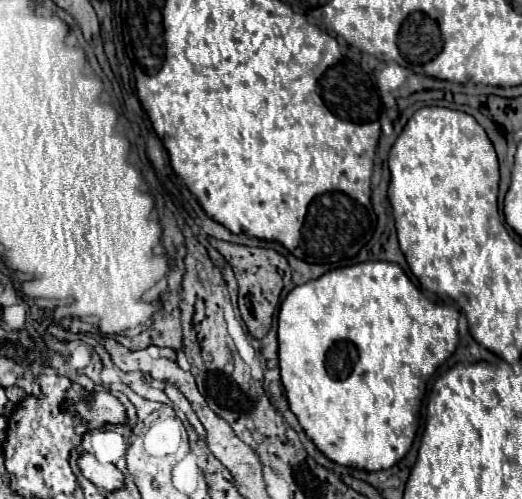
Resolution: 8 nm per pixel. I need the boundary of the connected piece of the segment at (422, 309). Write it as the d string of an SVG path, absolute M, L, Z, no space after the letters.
M365 261L365 263L351 265L351 267L339 267L339 269L323 273L319 279L311 279L303 285L297 285L279 306L278 363L289 407L297 415L301 427L305 429L307 437L317 445L317 449L339 465L357 467L365 471L381 471L381 469L389 469L395 463L399 463L413 445L418 428L419 409L426 393L427 382L435 373L435 369L453 355L459 343L457 319L459 319L459 309L455 307L455 303L439 301L435 297L429 299L429 295L421 291L397 263L389 263L389 261Z

